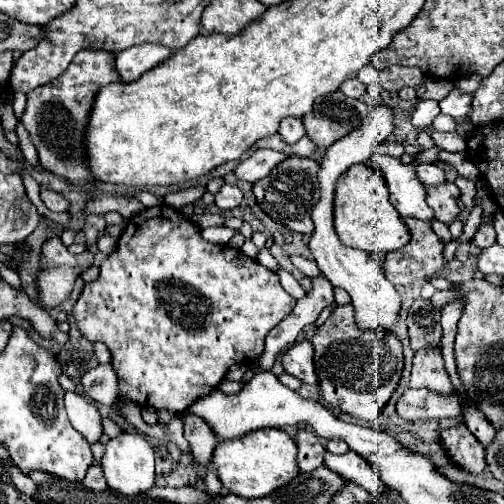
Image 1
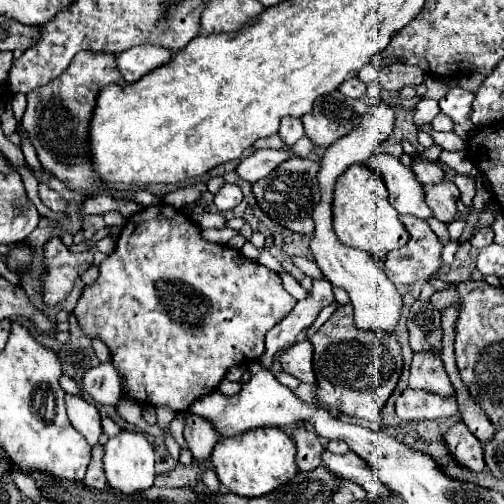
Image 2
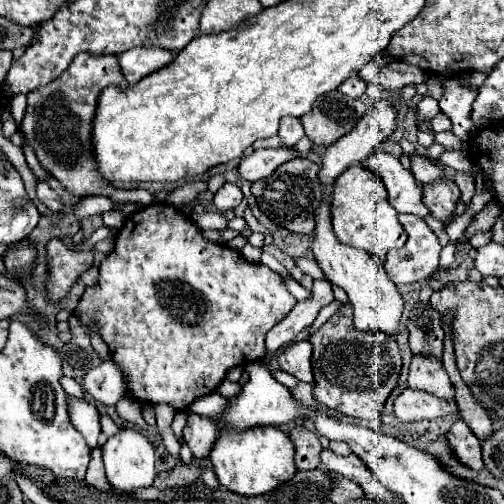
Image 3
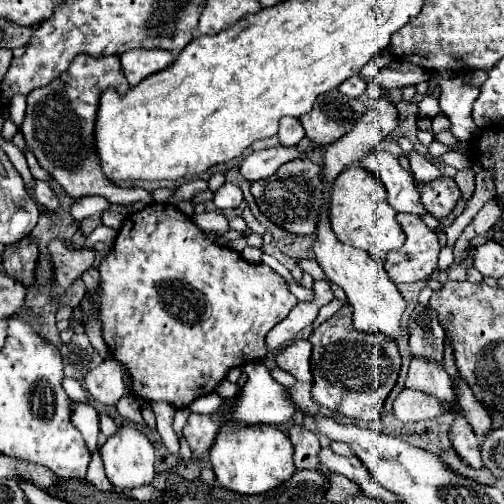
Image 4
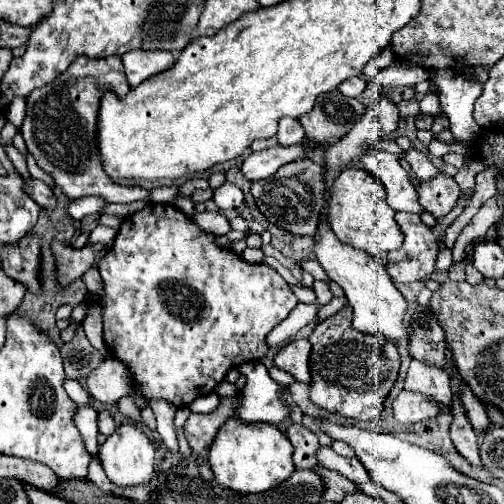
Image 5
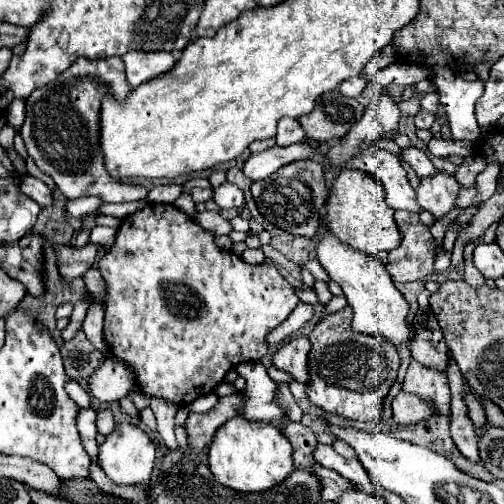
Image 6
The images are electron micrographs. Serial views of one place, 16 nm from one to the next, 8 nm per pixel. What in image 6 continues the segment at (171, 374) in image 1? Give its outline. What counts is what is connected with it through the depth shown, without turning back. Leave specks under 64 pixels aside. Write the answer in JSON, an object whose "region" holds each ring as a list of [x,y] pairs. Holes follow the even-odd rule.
{"region":[[[148,202],[146,208],[122,220],[114,248],[98,262],[108,290],[104,300],[104,340],[110,352],[134,368],[142,392],[176,406],[186,406],[210,394],[236,364],[258,362],[268,352],[268,334],[300,302],[294,286],[276,266],[268,262],[248,266],[236,254],[220,250],[214,238],[214,232],[204,230],[174,204]]]}

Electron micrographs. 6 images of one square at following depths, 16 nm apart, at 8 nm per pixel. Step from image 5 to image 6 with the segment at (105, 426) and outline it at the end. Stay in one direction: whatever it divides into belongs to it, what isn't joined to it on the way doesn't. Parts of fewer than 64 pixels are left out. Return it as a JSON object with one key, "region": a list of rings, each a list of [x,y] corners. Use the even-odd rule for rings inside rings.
{"region":[[[100,408],[100,410],[96,410],[96,428],[98,428],[98,434],[108,434],[108,432],[112,432],[112,428],[114,428],[114,416],[112,416],[112,412],[108,410],[108,408]]]}

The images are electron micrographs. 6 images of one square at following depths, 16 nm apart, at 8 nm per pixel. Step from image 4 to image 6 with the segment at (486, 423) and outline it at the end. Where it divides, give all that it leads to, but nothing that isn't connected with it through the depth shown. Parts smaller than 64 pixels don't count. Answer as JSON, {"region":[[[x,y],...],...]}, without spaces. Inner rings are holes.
{"region":[[[466,390],[466,404],[468,404],[468,408],[470,408],[470,418],[472,418],[472,422],[474,422],[474,426],[486,426],[486,422],[484,422],[484,412],[482,412],[482,408],[472,400],[472,396],[470,396],[470,392]]]}

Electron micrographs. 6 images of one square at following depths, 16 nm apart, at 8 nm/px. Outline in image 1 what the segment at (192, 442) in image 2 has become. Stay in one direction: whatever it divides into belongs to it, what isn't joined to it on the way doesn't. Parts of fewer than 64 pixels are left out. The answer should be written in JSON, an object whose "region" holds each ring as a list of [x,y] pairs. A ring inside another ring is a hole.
{"region":[[[186,412],[184,414],[184,438],[190,444],[194,460],[200,464],[208,464],[212,458],[212,450],[218,444],[216,434],[210,428],[210,424],[206,424],[206,420],[202,420],[200,416]]]}

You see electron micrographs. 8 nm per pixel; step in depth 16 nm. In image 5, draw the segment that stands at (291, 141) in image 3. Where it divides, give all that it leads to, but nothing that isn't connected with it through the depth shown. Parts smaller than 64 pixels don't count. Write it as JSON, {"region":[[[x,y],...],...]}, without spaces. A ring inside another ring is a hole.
{"region":[[[282,118],[280,124],[278,124],[278,144],[280,146],[292,146],[292,144],[298,144],[304,140],[304,130],[300,126],[300,122],[296,118]]]}

